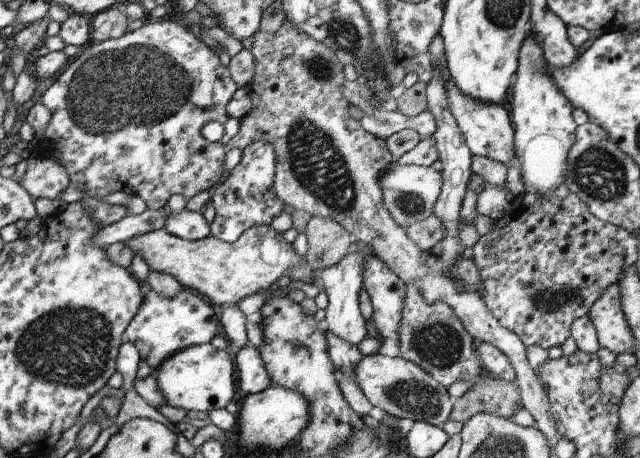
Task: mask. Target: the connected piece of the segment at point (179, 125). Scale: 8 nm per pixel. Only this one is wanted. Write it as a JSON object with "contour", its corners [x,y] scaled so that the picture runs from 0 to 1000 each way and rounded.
{"contour":[[[277,39],[269,41],[269,46],[231,50],[231,55],[223,55],[219,63],[197,70],[184,85],[144,92],[138,100],[131,105],[127,120],[117,122],[113,138],[103,142],[91,172],[64,210],[63,223],[80,242],[80,258],[69,279],[64,308],[58,312],[59,319],[55,323],[45,321],[47,343],[63,345],[69,334],[75,338],[75,345],[98,360],[106,376],[111,400],[125,410],[138,430],[153,430],[159,437],[178,419],[217,426],[228,441],[230,454],[241,461],[259,450],[263,434],[269,426],[275,426],[275,421],[297,434],[313,417],[328,417],[327,413],[347,391],[347,378],[352,373],[353,360],[355,323],[344,308],[327,310],[316,297],[313,286],[327,264],[342,264],[347,273],[356,264],[353,229],[356,229],[356,221],[363,216],[363,207],[369,203],[369,197],[373,194],[372,183],[363,177],[363,166],[356,159],[356,146],[347,146],[344,129],[322,103],[319,92],[313,94],[300,76],[297,59]]]}

